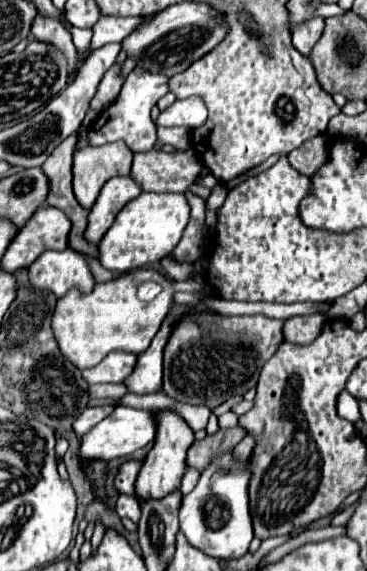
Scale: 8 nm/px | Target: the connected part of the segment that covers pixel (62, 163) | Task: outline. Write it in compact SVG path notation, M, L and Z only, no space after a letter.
M76 134L68 136L44 162L42 172L46 174L48 182L50 182L50 192L46 198L48 206L54 206L58 210L62 210L68 220L72 222L72 230L68 236L68 246L92 256L98 256L98 248L96 244L90 244L84 240L84 230L86 230L86 216L88 210L84 210L72 192L72 154L74 154L74 146L76 146Z

